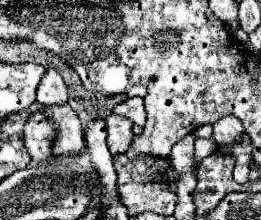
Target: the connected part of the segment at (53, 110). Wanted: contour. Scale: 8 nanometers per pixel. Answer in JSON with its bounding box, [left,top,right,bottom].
[46,106,84,158]

